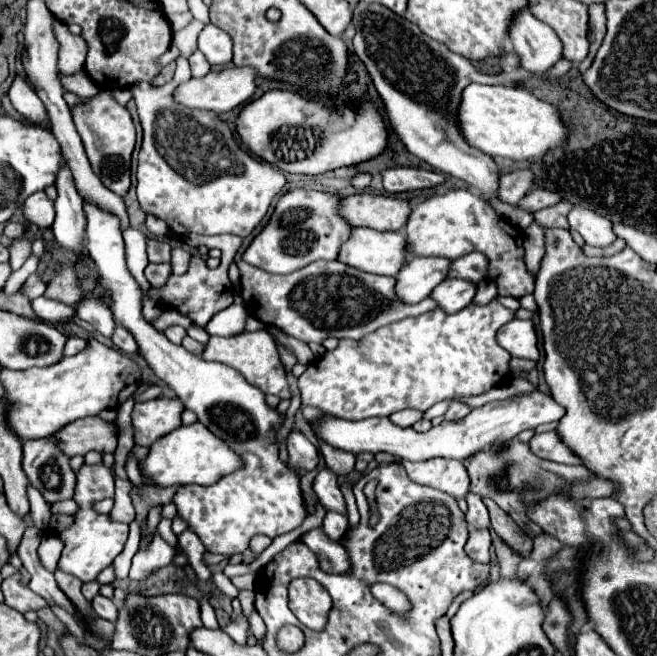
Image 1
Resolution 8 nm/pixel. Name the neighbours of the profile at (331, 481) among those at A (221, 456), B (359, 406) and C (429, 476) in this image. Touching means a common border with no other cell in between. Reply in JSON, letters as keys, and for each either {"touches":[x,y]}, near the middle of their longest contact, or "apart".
{"A":"apart","B":"apart","C":"apart"}

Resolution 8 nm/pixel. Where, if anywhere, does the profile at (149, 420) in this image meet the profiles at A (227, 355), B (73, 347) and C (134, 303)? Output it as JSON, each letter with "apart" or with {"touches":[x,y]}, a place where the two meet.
{"A":"apart","B":"apart","C":{"touches":[182,402]}}

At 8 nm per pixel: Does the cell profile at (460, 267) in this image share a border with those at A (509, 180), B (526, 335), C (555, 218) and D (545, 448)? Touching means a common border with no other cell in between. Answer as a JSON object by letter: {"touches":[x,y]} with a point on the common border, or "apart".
{"A":"apart","B":"apart","C":"apart","D":"apart"}

